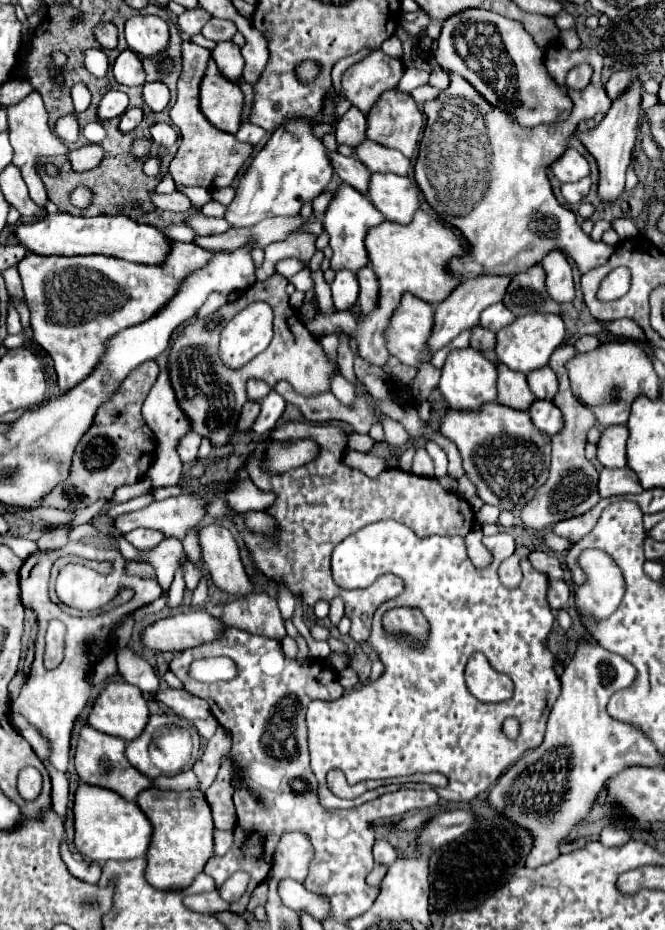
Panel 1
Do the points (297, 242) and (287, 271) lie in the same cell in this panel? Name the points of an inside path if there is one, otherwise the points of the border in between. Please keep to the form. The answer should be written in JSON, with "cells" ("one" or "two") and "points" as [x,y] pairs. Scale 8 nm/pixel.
{"cells":"two","points":[[276,272],[275,266],[277,265],[277,262],[289,258],[299,259],[301,262],[305,263],[306,267]]}

